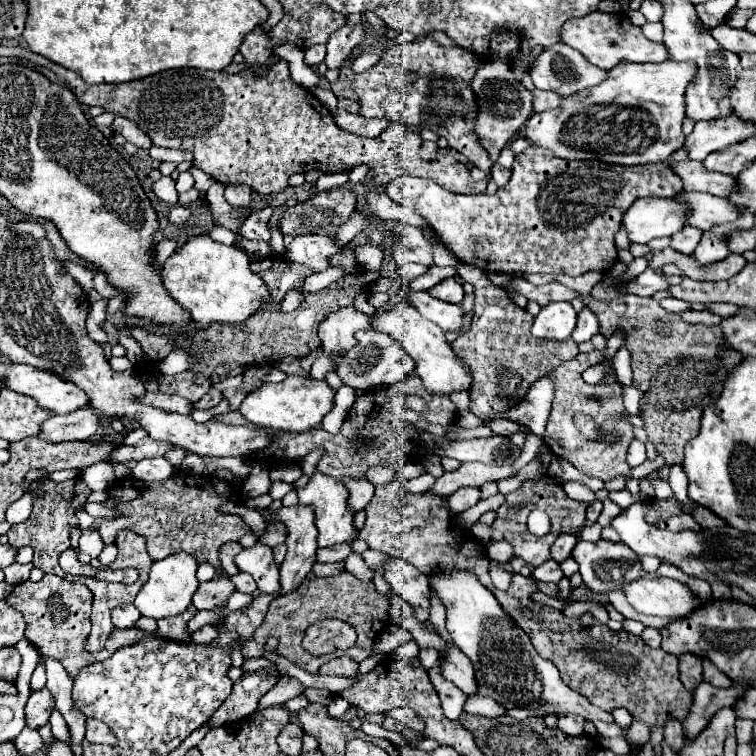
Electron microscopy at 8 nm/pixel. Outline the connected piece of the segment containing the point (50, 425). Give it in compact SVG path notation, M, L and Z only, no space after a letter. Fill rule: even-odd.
M83 407L81 411L69 415L53 415L41 423L39 439L49 443L63 443L63 441L85 441L91 439L99 429L101 417L91 409Z

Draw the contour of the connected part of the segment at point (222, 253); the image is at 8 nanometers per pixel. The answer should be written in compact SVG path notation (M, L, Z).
M209 235L189 237L167 261L161 271L169 295L191 313L197 327L219 323L241 323L267 301L265 283L249 269L249 257L233 247L213 241Z

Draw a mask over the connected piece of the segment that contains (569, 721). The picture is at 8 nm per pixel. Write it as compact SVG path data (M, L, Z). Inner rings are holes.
M563 715L559 717L559 729L567 735L581 735L585 719L581 715Z

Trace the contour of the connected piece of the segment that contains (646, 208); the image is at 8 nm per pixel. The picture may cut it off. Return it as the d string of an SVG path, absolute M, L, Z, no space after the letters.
M649 197L649 199L637 199L623 215L623 227L627 231L627 237L631 243L647 243L655 237L671 237L673 233L681 231L681 215L677 215L677 203L671 201L671 197Z

